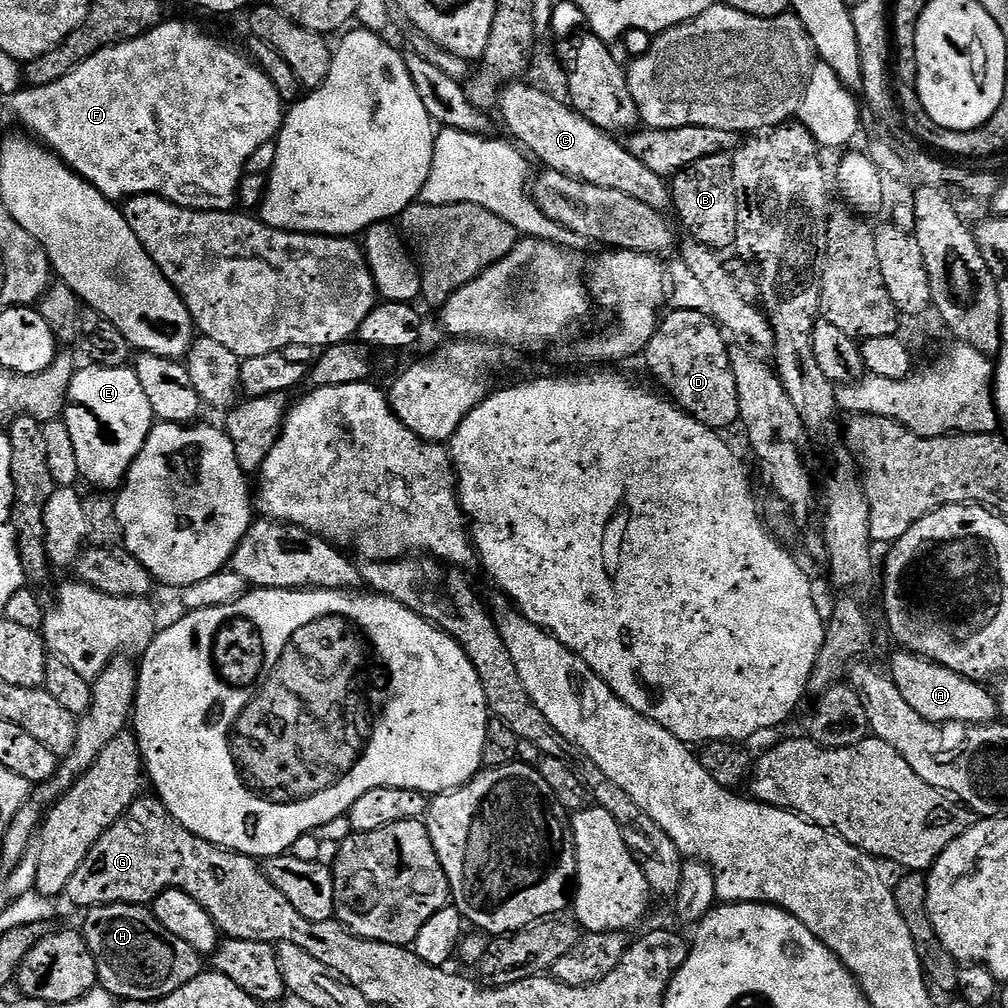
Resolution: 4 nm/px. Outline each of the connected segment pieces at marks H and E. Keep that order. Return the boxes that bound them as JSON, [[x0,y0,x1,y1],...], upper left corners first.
[[82,904,202,1001],[63,363,154,489]]

